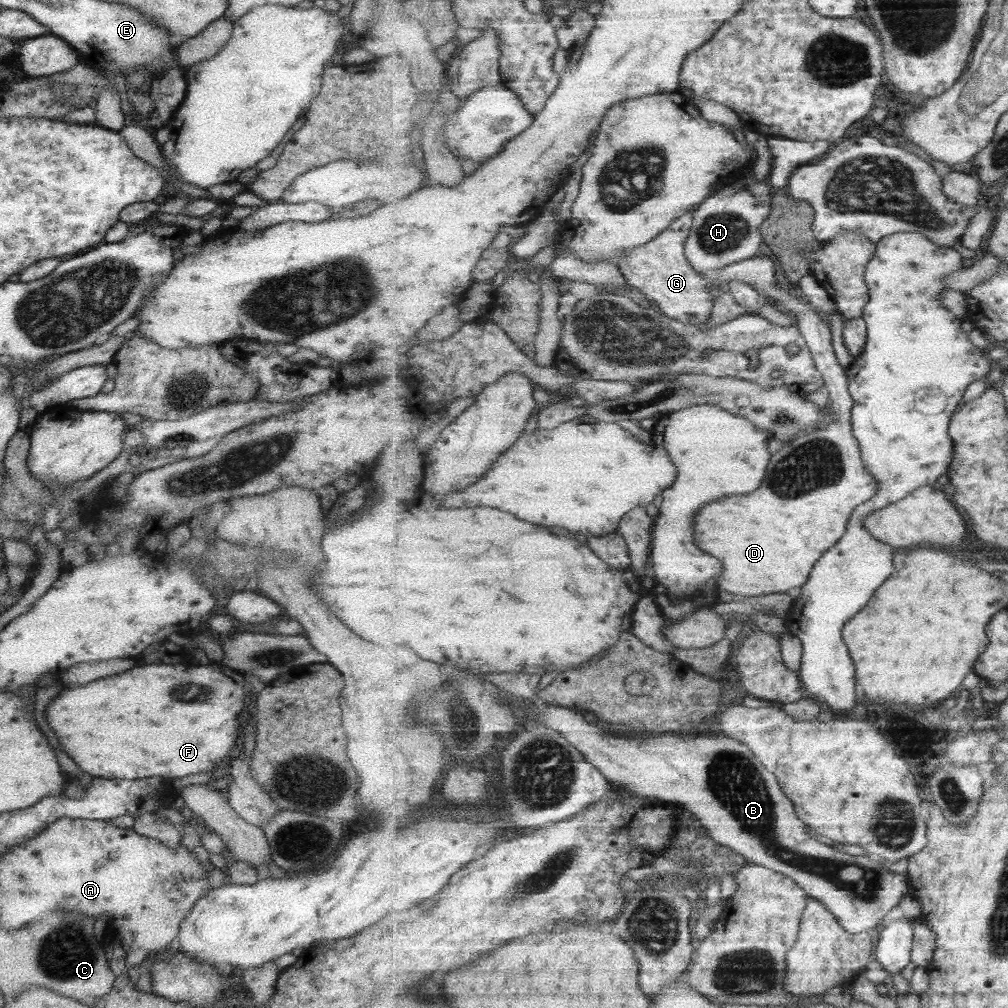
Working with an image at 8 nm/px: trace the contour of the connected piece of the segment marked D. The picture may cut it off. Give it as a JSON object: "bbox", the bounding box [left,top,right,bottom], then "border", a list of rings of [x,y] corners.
{"bbox":[695,257,879,597],"border":[[[753,257],[749,260],[743,260],[738,263],[730,264],[725,268],[720,269],[719,279],[715,279],[714,281],[710,280],[710,277],[707,276],[707,280],[709,284],[713,282],[719,284],[722,287],[725,287],[726,284],[730,283],[734,280],[742,280],[747,284],[751,284],[751,286],[758,289],[762,295],[768,297],[773,305],[776,305],[778,309],[792,315],[797,320],[797,325],[799,330],[802,332],[802,335],[805,337],[806,343],[810,345],[810,353],[814,356],[814,361],[816,362],[817,368],[819,372],[822,372],[823,378],[826,381],[825,389],[827,394],[829,394],[829,400],[831,400],[831,406],[828,407],[831,412],[830,422],[824,426],[824,428],[816,429],[815,431],[811,431],[808,435],[802,435],[797,439],[793,440],[793,442],[789,441],[785,443],[784,447],[773,454],[773,460],[771,460],[771,468],[767,470],[767,480],[763,480],[763,484],[761,484],[761,488],[759,488],[759,492],[755,490],[755,492],[751,492],[751,494],[747,494],[747,496],[729,496],[729,498],[723,498],[723,500],[717,500],[717,502],[711,502],[711,504],[706,504],[696,516],[696,527],[695,527],[695,540],[697,540],[697,544],[705,550],[705,552],[709,552],[711,556],[715,554],[715,558],[719,558],[721,562],[723,562],[723,576],[719,578],[719,588],[721,590],[725,590],[732,595],[741,595],[747,597],[761,596],[763,594],[773,594],[773,593],[789,593],[792,589],[797,587],[803,587],[807,584],[809,580],[809,576],[811,576],[811,571],[815,564],[818,563],[818,560],[822,557],[823,554],[827,552],[831,547],[835,546],[835,544],[839,543],[843,539],[843,535],[847,533],[847,527],[850,523],[850,519],[853,516],[853,511],[860,504],[868,503],[871,498],[876,495],[878,492],[879,481],[875,479],[871,472],[867,472],[866,465],[863,464],[862,458],[862,448],[860,447],[859,441],[855,439],[854,432],[852,429],[852,413],[853,408],[855,406],[855,400],[850,394],[850,384],[848,381],[848,374],[846,368],[838,361],[838,356],[836,355],[832,330],[830,324],[823,317],[820,317],[816,314],[816,312],[812,309],[812,306],[803,300],[801,296],[797,296],[795,293],[796,289],[785,289],[779,286],[779,282],[775,279],[775,264],[773,264],[773,260],[771,258],[764,257]]]}

